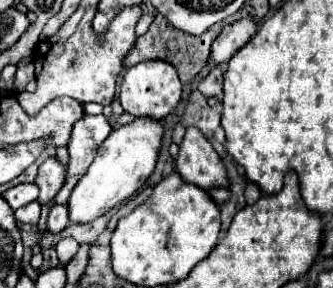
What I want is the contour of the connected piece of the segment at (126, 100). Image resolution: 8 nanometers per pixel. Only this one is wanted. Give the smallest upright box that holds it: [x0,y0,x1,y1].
[119,61,181,121]

